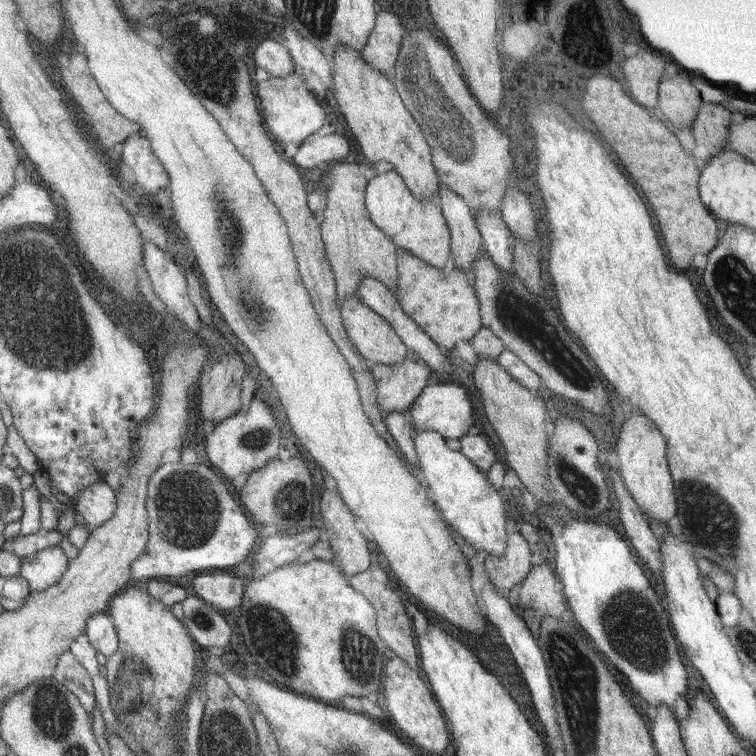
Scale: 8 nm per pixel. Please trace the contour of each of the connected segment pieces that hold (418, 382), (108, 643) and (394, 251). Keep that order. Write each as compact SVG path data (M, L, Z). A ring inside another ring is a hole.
M409 352L409 360L403 364L381 366L377 362L369 362L369 366L379 382L379 408L385 414L411 412L411 406L425 392L433 370L415 352Z
M109 612L95 614L87 622L87 636L89 636L91 644L105 658L113 658L117 654L117 650L121 648L121 638L119 638L119 632L115 626L115 618Z
M333 164L327 166L323 172L323 180L329 180L327 184L327 206L323 210L321 216L321 238L327 244L327 258L329 264L333 268L337 286L339 286L339 306L345 304L345 300L349 300L351 296L359 296L357 286L363 282L363 278L373 278L377 282L383 282L385 286L389 286L389 290L397 296L397 286L399 286L399 246L395 244L395 240L391 236L387 236L371 218L369 208L367 208L367 188L371 184L369 178L365 178L365 174L361 172L359 164Z

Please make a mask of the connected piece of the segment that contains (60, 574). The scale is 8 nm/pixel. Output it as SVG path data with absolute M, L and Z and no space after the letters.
M61 544L41 550L35 556L27 556L21 562L21 576L29 580L31 592L43 592L53 586L57 586L69 572L71 564L65 556L65 550Z

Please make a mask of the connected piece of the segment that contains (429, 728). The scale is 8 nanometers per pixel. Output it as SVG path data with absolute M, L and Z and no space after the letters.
M395 658L385 668L385 704L391 714L391 722L397 724L399 730L403 730L409 738L413 738L415 746L421 748L421 752L427 754L427 750L443 752L451 744L451 732L449 732L449 718L445 716L441 704L437 702L437 696L433 692L433 686L429 680L425 680L417 670L413 670L405 660Z

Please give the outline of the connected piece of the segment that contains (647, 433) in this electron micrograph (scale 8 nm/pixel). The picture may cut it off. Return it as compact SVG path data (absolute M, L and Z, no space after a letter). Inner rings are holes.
M629 414L629 418L621 424L621 434L615 444L613 456L617 462L619 474L623 478L623 484L629 490L635 504L639 506L639 510L657 522L669 522L675 516L675 510L679 510L679 506L675 506L675 500L677 500L677 494L673 494L675 484L671 484L669 472L667 472L667 466L669 466L667 442L663 440L663 434L659 432L659 428L649 418L643 418L641 414L637 416Z

